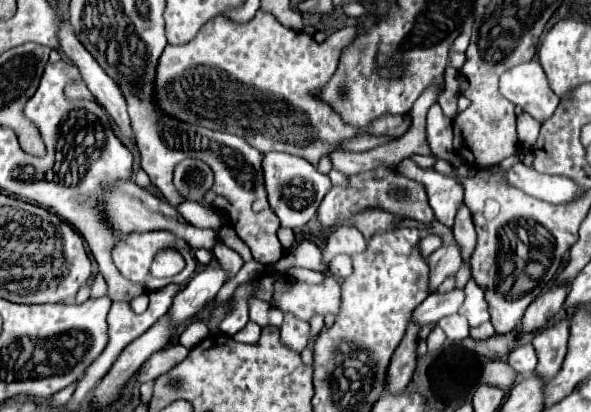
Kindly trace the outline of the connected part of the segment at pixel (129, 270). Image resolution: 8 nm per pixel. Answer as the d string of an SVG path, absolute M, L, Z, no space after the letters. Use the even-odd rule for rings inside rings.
M171 232L129 234L127 238L121 238L121 240L117 242L117 246L115 246L115 250L113 250L113 260L115 260L115 266L119 268L119 272L121 272L125 278L129 278L131 282L145 284L147 290L159 290L159 288L163 288L163 286L167 286L167 284L171 284L171 282L183 286L183 284L187 284L187 280L191 278L191 274L193 274L195 268L197 268L197 260L195 260L195 256L191 254L189 244L187 244L185 240L173 236ZM165 248L173 248L173 250L177 250L177 252L185 258L185 268L183 268L183 272L179 272L177 276L171 276L171 278L153 278L153 276L149 276L149 266L151 266L155 254L161 252L161 250L165 250Z

